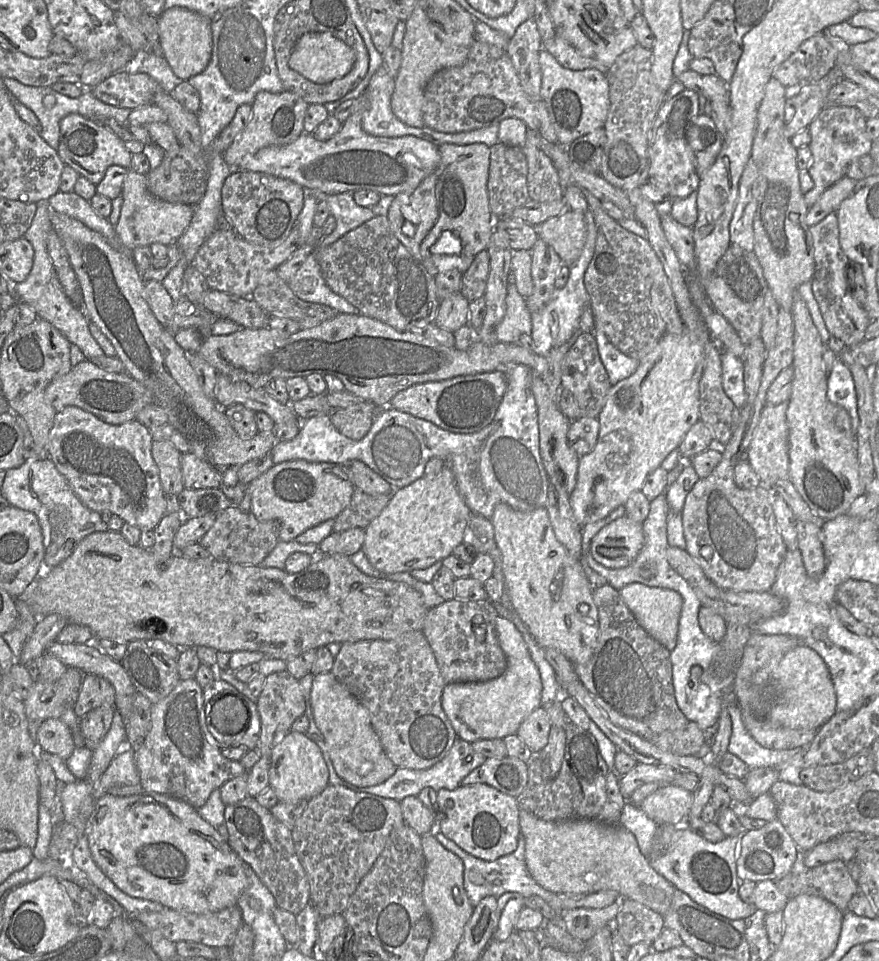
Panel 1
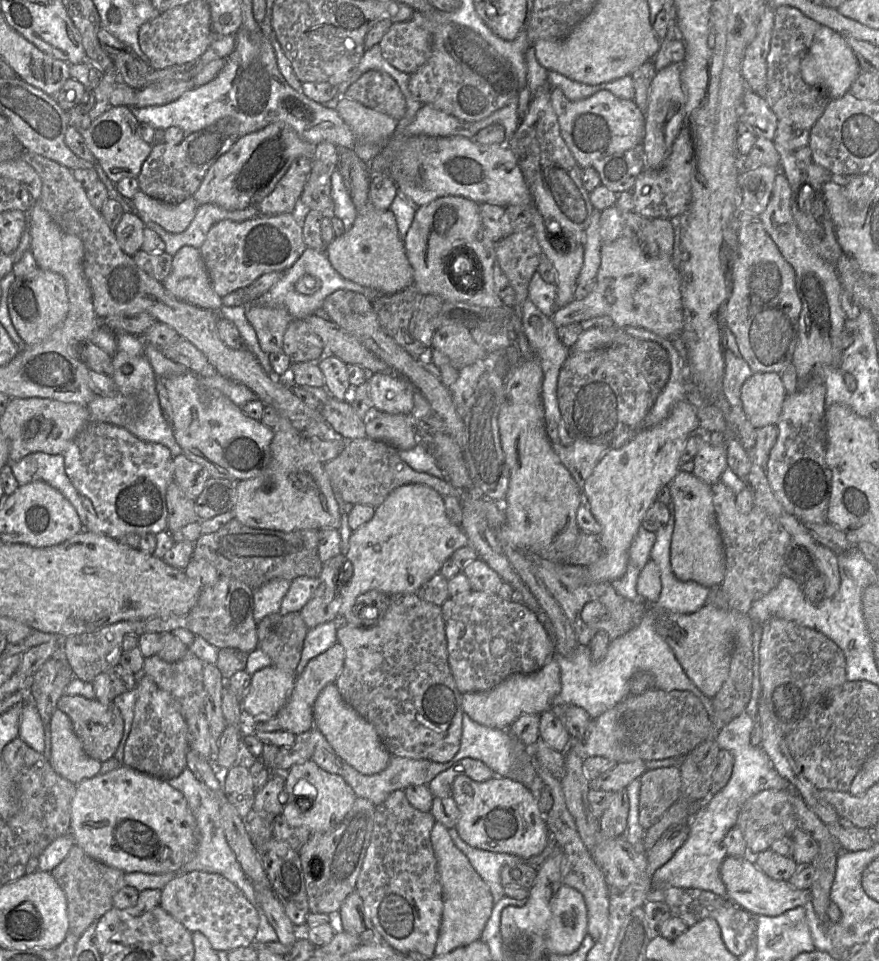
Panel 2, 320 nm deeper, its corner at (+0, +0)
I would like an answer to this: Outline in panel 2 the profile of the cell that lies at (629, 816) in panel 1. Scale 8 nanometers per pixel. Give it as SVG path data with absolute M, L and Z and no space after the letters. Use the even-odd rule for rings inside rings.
M745 711L722 728L715 736L720 749L733 755L733 768L726 785L715 795L709 796L703 807L691 817L689 834L686 841L665 864L659 867L652 878L654 886L674 886L678 888L697 888L711 891L727 899L726 887L721 880L719 869L727 855L724 838L727 832L736 825L742 805L753 795L762 790L788 789L792 785L783 778L773 766L761 746L750 743L754 721Z

